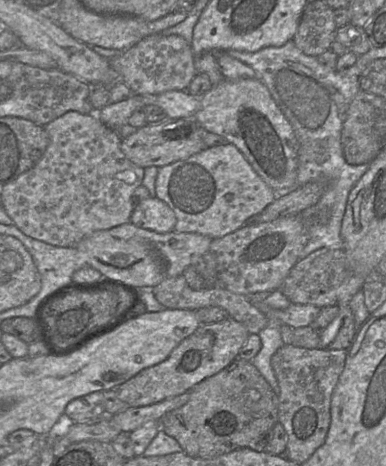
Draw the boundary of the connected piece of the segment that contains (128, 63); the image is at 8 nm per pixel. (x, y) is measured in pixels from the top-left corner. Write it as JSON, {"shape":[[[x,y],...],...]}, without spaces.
{"shape":[[[150,34],[109,62],[118,79],[130,88],[132,94],[143,96],[156,96],[166,91],[184,91],[197,75],[191,45],[178,35]]]}

